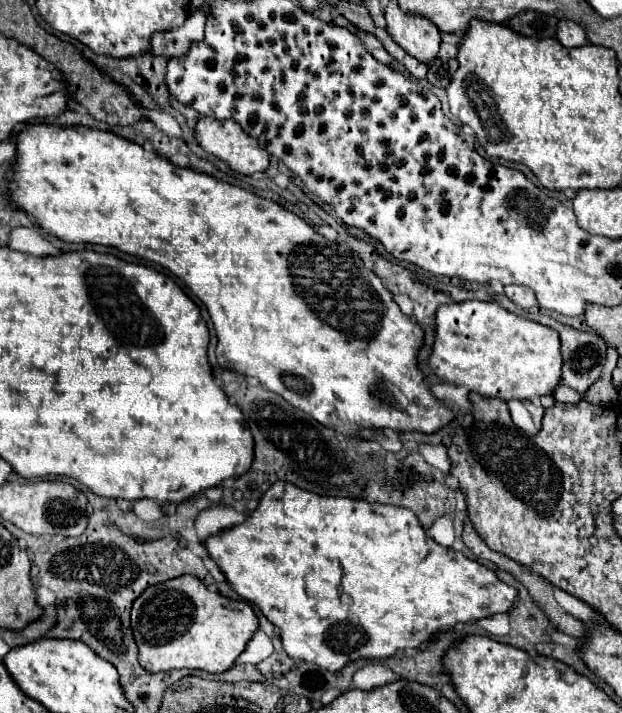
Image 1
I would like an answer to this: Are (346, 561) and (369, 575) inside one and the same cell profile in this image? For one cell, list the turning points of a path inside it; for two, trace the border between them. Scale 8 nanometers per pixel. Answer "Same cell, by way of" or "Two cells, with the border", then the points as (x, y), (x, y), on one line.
Same cell, by way of (358, 569)

